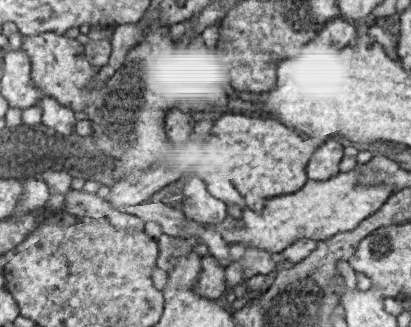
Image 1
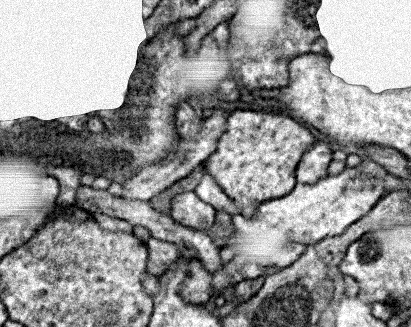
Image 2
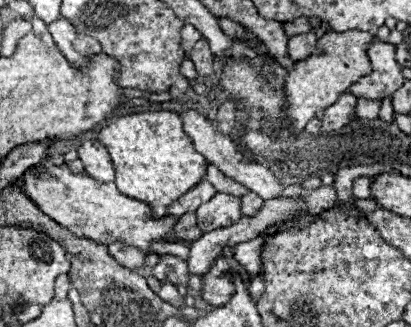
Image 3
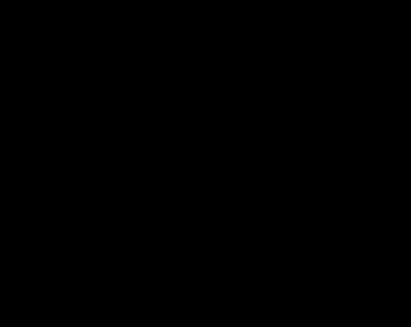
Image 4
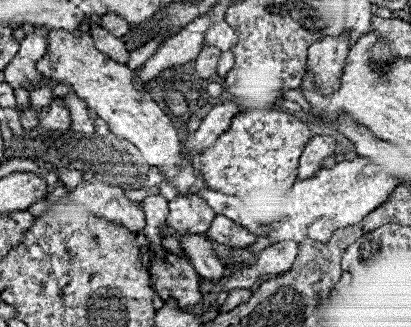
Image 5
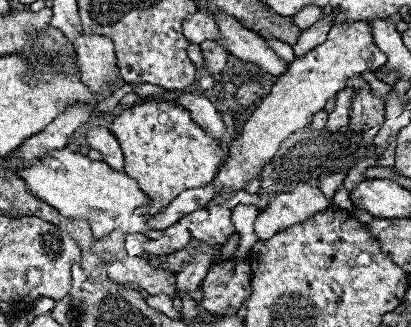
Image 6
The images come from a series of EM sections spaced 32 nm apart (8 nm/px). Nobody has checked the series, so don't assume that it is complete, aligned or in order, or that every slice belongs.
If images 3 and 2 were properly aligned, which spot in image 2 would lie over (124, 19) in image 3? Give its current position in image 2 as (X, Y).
(286, 19)

